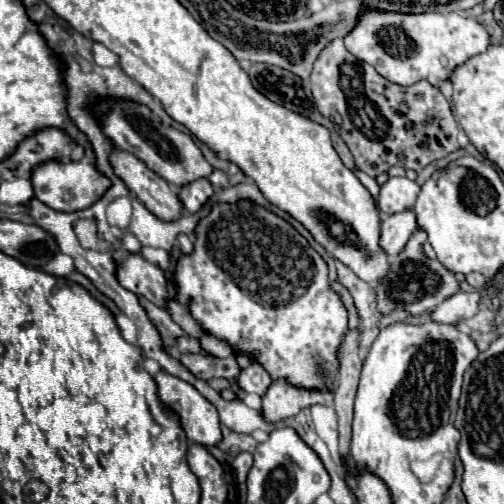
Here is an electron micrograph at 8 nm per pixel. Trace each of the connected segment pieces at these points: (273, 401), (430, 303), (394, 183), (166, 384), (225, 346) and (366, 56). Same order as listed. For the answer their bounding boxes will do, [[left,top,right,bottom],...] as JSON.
[[263,378,333,422],[373,230,461,316],[379,178,419,214],[155,372,221,446],[199,334,235,358],[345,6,491,86]]

